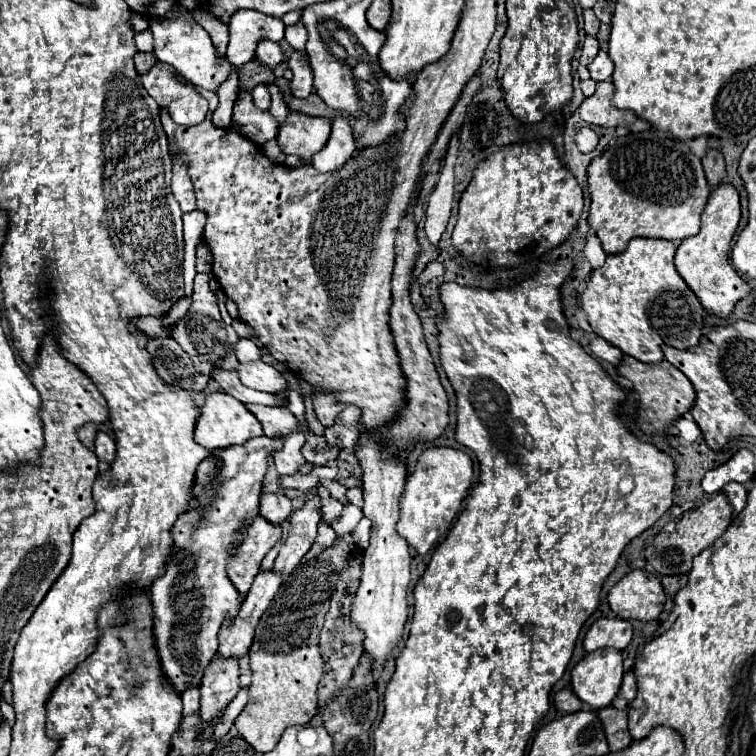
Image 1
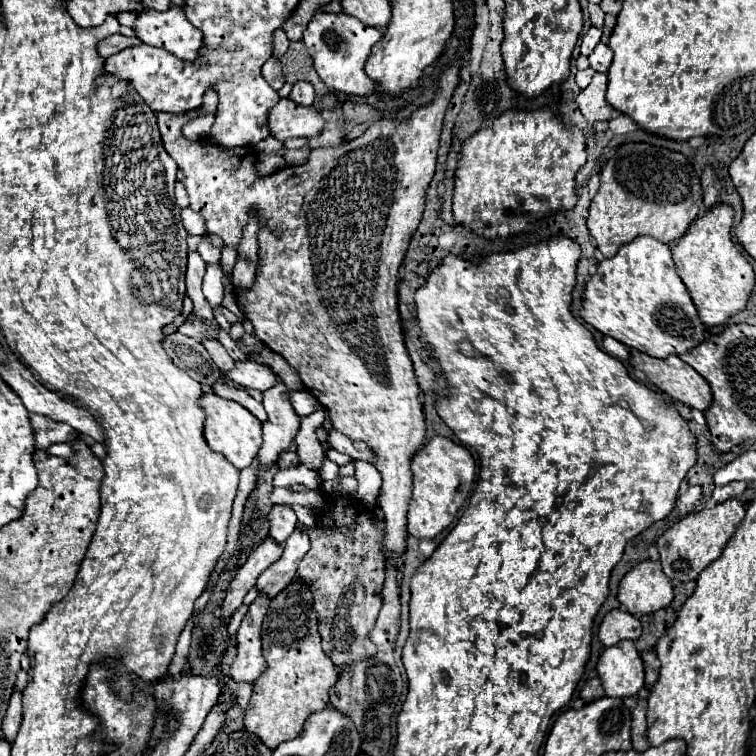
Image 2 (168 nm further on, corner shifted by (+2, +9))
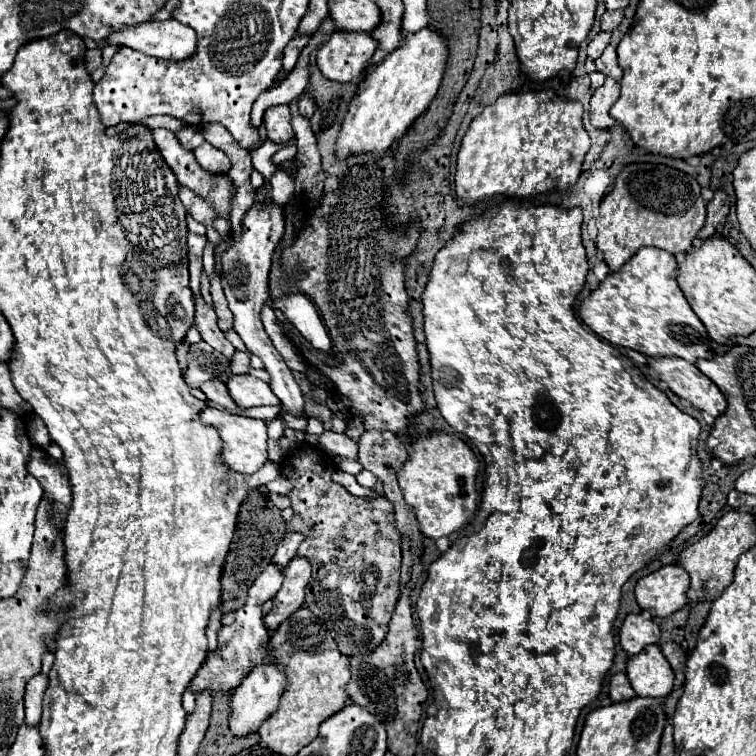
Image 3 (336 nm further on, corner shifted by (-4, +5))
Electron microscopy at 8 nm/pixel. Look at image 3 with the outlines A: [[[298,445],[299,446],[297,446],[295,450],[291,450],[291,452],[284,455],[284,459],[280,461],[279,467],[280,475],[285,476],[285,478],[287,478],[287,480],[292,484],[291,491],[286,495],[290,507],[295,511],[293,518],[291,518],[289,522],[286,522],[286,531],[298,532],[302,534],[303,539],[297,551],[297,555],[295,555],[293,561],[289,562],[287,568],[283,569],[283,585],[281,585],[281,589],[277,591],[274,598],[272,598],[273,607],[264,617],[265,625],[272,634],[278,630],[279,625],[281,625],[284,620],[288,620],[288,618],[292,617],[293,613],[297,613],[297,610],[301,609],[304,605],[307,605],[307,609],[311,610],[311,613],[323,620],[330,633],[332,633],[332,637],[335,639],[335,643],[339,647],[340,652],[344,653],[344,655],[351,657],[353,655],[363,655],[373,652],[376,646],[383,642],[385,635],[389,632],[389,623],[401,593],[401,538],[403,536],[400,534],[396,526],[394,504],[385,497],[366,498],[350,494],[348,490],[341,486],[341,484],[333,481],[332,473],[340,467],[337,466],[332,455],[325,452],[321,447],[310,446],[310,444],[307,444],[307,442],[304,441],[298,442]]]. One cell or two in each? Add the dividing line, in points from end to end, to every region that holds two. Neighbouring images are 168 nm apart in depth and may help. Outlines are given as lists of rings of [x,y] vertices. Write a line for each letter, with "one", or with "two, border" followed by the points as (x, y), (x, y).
A: two, border (297, 555), (304, 557), (311, 566), (310, 579), (304, 590), (304, 604)

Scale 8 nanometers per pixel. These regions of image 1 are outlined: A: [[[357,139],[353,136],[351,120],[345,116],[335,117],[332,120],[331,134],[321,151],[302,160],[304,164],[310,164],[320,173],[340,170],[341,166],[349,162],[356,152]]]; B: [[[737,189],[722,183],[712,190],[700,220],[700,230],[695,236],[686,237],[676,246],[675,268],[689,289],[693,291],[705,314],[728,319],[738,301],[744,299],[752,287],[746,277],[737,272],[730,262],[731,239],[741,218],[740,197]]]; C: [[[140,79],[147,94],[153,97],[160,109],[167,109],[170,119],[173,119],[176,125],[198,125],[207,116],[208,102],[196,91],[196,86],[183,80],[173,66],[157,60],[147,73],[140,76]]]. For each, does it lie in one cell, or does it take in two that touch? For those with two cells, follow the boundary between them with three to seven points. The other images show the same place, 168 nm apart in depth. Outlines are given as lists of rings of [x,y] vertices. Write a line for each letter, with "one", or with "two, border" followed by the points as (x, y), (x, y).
A: one
B: one
C: one

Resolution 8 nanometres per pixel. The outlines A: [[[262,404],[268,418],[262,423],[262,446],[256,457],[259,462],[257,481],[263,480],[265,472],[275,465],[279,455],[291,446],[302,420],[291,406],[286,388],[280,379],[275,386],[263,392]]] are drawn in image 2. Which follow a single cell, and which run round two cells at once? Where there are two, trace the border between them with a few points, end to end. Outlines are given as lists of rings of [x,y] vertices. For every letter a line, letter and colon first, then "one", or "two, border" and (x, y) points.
A: one

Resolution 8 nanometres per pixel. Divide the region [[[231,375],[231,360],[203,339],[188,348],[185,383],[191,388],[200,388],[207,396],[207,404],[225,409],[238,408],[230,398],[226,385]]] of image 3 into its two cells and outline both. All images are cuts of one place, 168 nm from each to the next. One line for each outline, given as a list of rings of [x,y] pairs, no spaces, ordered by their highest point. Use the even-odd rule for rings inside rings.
[[[203,339],[188,348],[188,368],[185,383],[191,388],[200,388],[204,382],[231,378],[231,360],[209,346]]]
[[[216,379],[208,382],[204,382],[200,386],[203,394],[207,396],[207,404],[212,406],[222,406],[223,408],[237,409],[238,406],[235,405],[233,399],[230,398],[228,394],[228,388],[226,383],[223,383],[222,380]]]

